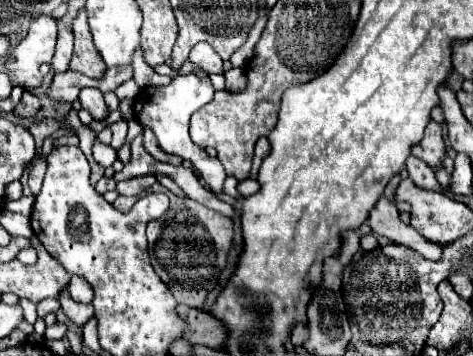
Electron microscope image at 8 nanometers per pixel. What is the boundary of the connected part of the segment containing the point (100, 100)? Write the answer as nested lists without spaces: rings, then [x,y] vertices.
[[[84,88],[84,90],[80,90],[78,100],[80,100],[80,106],[94,116],[94,120],[104,120],[108,116],[108,108],[106,108],[106,102],[104,102],[104,96],[100,90]]]

